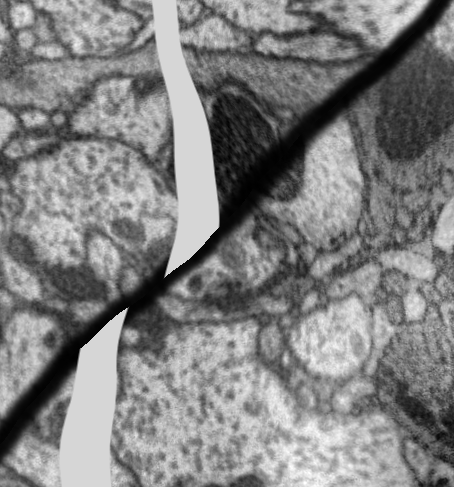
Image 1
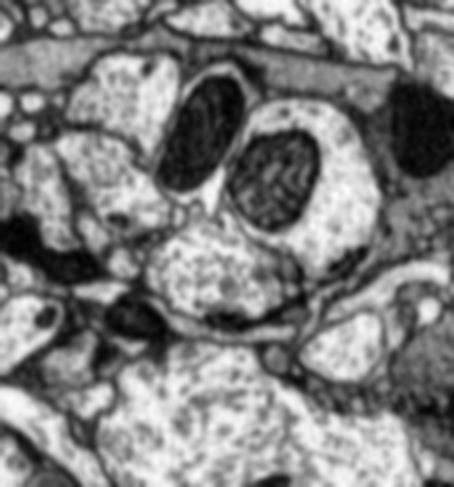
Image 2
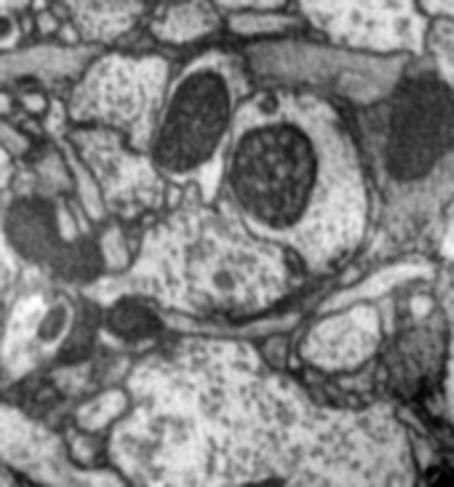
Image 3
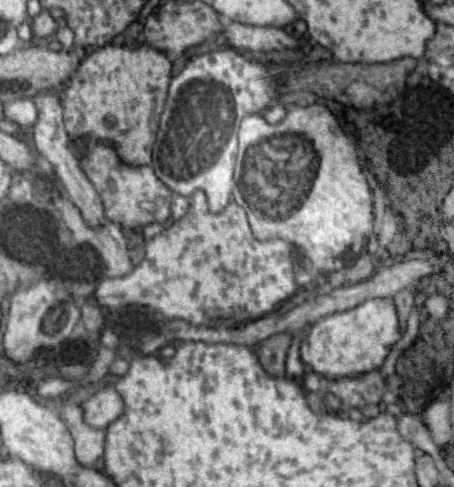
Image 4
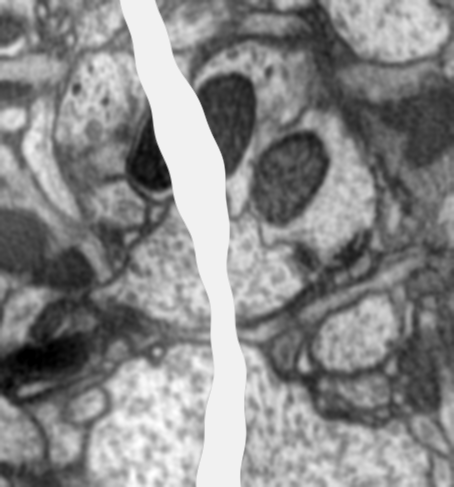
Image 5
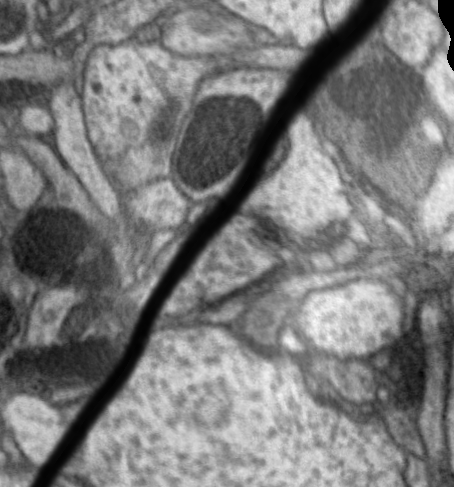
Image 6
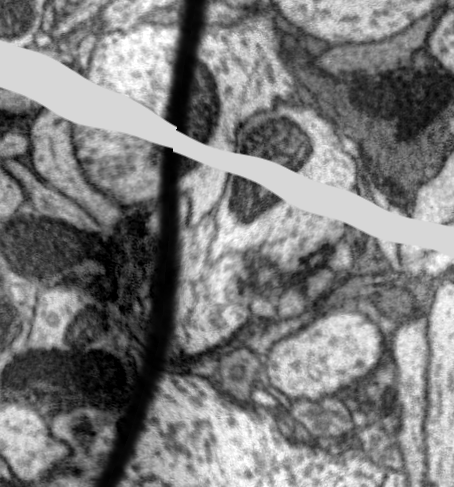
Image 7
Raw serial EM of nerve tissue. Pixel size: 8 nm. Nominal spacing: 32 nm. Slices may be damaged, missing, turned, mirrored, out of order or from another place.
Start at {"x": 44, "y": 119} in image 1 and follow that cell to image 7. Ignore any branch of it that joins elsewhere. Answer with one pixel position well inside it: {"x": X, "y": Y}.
{"x": 14, "y": 145}

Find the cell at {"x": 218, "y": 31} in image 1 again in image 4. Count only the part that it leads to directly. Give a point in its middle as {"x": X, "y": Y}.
{"x": 174, "y": 28}

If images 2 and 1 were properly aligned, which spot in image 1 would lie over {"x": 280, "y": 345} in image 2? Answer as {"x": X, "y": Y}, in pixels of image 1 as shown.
{"x": 280, "y": 320}

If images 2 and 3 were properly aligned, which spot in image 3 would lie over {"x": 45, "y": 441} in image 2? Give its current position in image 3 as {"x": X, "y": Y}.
{"x": 39, "y": 471}

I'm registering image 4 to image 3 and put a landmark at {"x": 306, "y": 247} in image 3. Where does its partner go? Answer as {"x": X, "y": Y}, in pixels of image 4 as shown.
{"x": 309, "y": 242}

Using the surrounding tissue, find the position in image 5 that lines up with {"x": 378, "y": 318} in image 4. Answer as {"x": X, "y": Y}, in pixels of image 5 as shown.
{"x": 376, "y": 315}

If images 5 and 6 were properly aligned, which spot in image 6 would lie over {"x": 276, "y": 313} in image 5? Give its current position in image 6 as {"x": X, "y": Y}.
{"x": 240, "y": 289}

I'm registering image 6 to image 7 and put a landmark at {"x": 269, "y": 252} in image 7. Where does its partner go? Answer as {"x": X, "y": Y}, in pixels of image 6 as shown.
{"x": 279, "y": 216}

